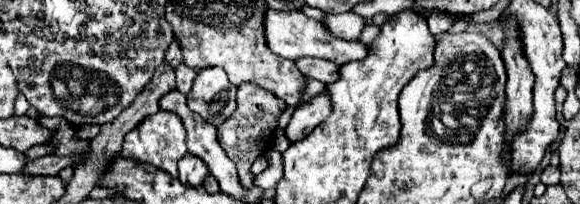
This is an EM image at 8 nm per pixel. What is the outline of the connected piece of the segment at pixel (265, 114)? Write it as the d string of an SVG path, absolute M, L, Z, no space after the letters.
M251 83L239 85L239 89L237 89L237 109L223 125L219 125L217 141L223 147L223 151L227 153L227 157L237 165L241 185L253 185L253 175L251 175L249 167L269 147L267 145L269 137L277 129L279 113L285 107L287 105L283 101L279 101L273 93L267 93L265 89L259 89L257 85L251 85Z

